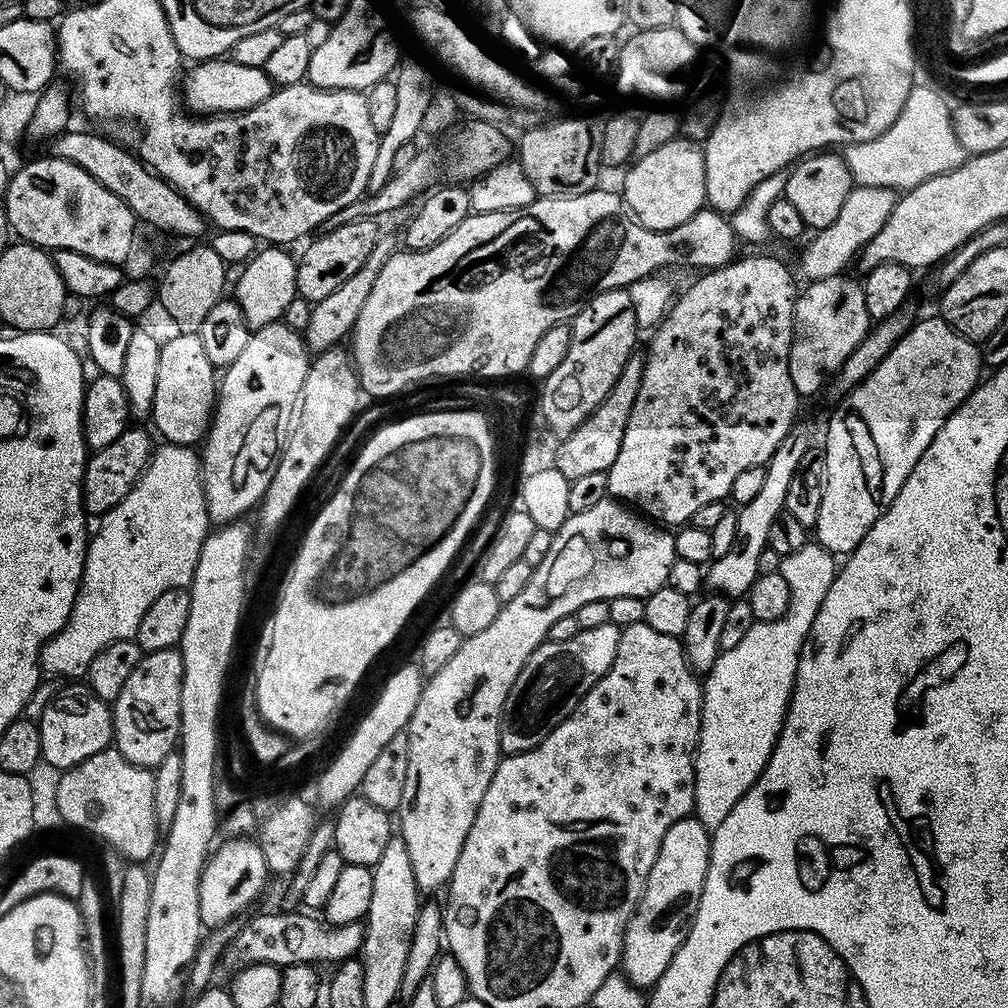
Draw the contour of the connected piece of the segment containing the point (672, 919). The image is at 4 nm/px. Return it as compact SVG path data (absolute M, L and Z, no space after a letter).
M698 819L679 820L666 830L666 838L662 838L658 858L650 870L646 890L624 935L620 964L623 975L633 986L641 990L651 989L660 981L662 974L666 974L666 966L670 966L674 954L678 954L702 898L711 849L709 829L704 828Z

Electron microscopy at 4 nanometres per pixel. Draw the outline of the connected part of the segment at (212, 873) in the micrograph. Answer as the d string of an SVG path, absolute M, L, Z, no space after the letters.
M252 838L225 839L208 857L198 886L198 914L203 927L215 930L231 925L239 912L244 912L259 896L270 873L259 843Z

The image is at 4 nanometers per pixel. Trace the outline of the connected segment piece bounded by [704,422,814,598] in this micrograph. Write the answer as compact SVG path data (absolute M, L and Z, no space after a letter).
M803 422L793 424L792 428L782 438L778 450L768 459L766 465L766 478L762 481L762 487L751 502L739 505L736 512L736 529L734 530L734 546L726 550L726 554L715 557L707 565L704 573L704 588L709 593L719 594L729 598L747 597L750 586L758 576L758 557L762 550L768 548L768 535L774 518L784 511L786 502L786 489L794 475L794 469L798 467L802 454L806 454L808 448L813 447L812 432Z

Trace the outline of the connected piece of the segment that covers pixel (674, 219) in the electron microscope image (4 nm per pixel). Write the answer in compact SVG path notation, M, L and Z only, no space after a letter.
M683 138L666 142L654 154L639 157L624 174L622 199L629 213L637 224L655 232L669 232L682 226L682 222L705 207L708 199L704 149Z

